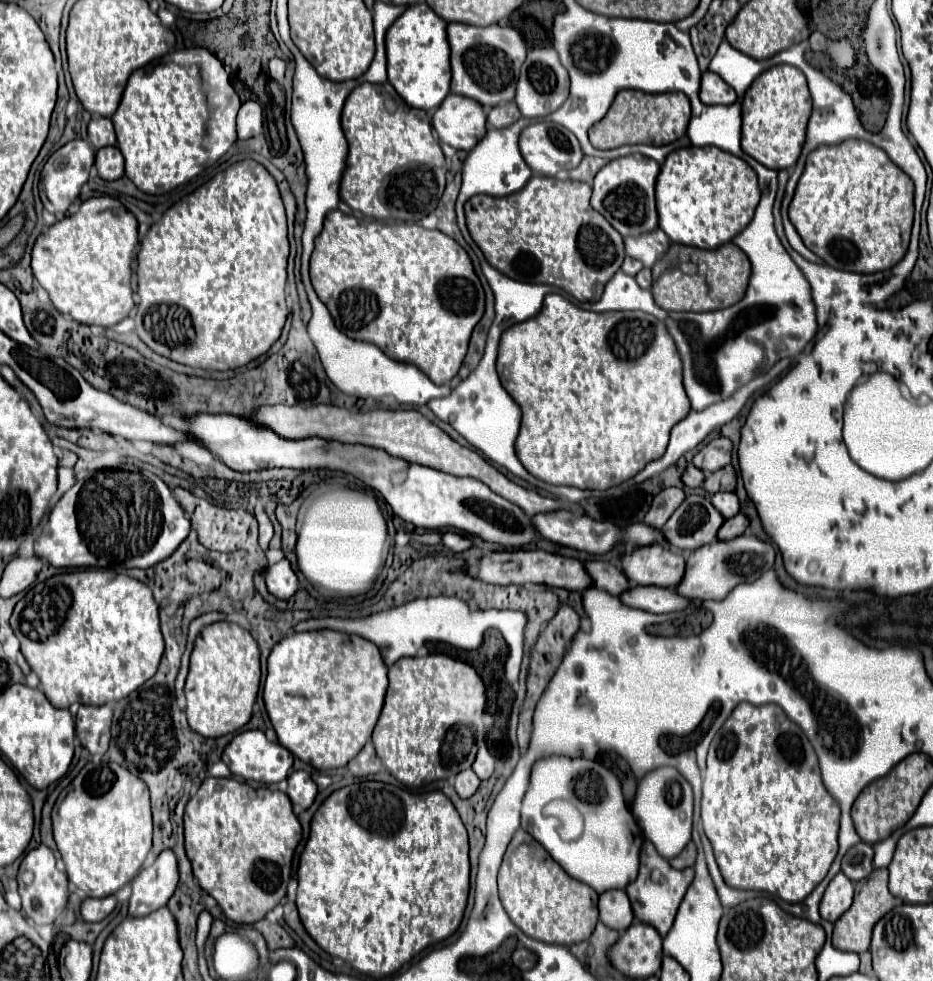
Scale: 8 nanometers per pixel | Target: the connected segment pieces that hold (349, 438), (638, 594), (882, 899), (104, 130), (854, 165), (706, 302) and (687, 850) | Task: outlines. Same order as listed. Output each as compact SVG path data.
M283 404L259 408L257 416L251 416L251 420L271 426L277 434L285 438L309 438L309 436L321 436L321 438L333 438L339 442L357 442L373 448L383 448L389 454L397 458L405 458L409 462L425 464L443 472L449 472L453 476L471 476L487 484L495 494L503 496L505 500L519 506L527 516L557 510L559 504L553 498L543 498L533 490L525 490L511 482L507 476L503 476L495 466L485 462L475 450L465 448L457 444L453 438L449 438L439 426L429 422L425 416L421 416L417 410L371 410L371 412L351 412L347 408L337 406L313 406L313 408L289 408Z
M631 584L631 588L627 588L619 600L625 606L631 608L639 608L645 612L677 612L683 610L689 602L681 600L681 596L677 596L677 592L673 592L671 588L661 588L661 586L639 586L639 584Z
M879 868L873 870L865 880L855 884L855 898L851 908L835 922L835 930L833 930L833 946L837 950L847 950L847 952L865 952L869 948L871 942L871 930L875 926L875 922L885 916L891 908L895 908L897 904L901 904L895 896L891 896L891 892L887 890L887 868Z
M93 114L91 122L89 122L89 136L87 136L89 144L99 150L103 146L113 146L115 144L115 132L113 132L113 122L111 118Z
M849 138L841 144L819 146L807 156L803 176L797 182L797 190L789 206L789 220L805 246L825 264L857 274L887 270L905 256L909 246L913 224L913 182L889 160L881 148L869 142Z
M723 244L717 250L711 252L703 252L701 258L691 256L695 250L685 248L685 252L681 252L679 246L669 246L669 250L657 260L657 264L651 268L653 272L653 300L657 306L661 306L663 310L671 312L709 312L709 310L719 310L719 308L727 308L735 302L739 302L745 296L745 288L749 282L749 274L751 274L751 264L747 260L747 256L733 244Z
M689 842L689 844L683 848L683 852L681 852L679 856L675 856L673 860L669 860L669 862L673 864L673 868L683 870L683 868L687 868L687 866L693 866L693 864L695 864L695 854L697 854L695 844L693 844L693 842Z

